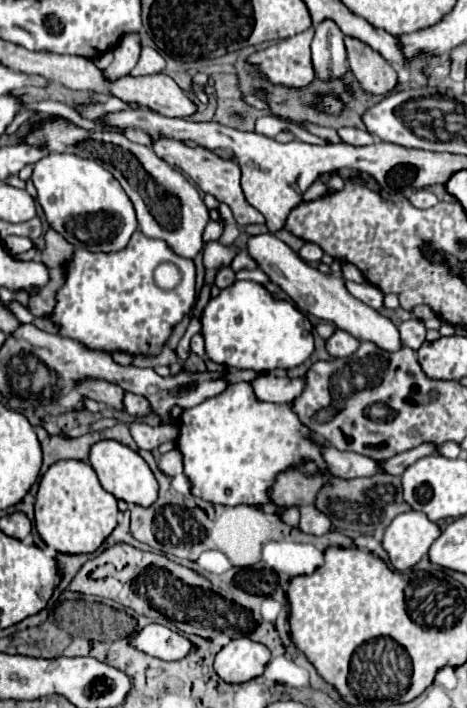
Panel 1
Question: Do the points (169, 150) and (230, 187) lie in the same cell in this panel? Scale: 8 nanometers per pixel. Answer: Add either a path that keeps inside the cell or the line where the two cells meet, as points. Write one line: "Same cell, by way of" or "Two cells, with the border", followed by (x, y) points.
Same cell, by way of (200, 168)

